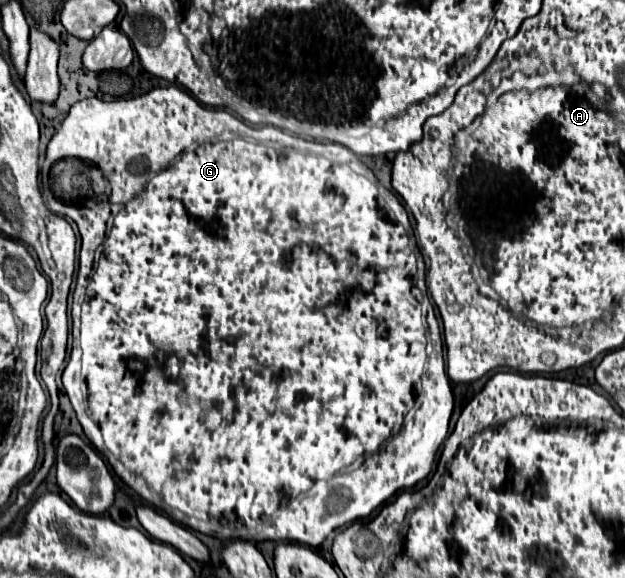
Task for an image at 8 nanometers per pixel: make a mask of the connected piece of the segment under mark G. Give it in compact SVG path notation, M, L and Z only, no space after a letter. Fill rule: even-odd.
M177 86L155 88L137 98L117 98L111 102L87 98L71 106L69 114L47 144L47 162L43 166L43 202L51 212L71 218L77 224L83 240L71 314L73 348L69 364L63 372L63 386L87 438L103 456L107 456L117 476L143 500L157 506L159 510L163 502L165 512L171 518L203 534L213 534L221 540L275 540L317 548L333 530L369 516L377 506L385 504L399 490L413 488L417 482L427 478L435 462L435 452L449 434L455 394L453 384L445 372L442 334L437 318L433 317L434 305L429 302L427 294L423 302L417 298L418 284L424 287L420 287L421 291L427 292L426 267L404 206L368 167L359 163L359 154L353 150L343 152L341 158L345 162L339 162L331 156L325 156L325 152L319 154L317 146L315 152L299 150L297 138L309 144L321 144L321 148L327 144L333 148L335 144L337 152L333 154L341 154L339 146L343 144L339 142L305 138L303 134L299 136L271 124L261 126L246 123L225 108L201 106L191 94ZM63 158L105 164L103 178L109 180L111 186L107 202L87 206L83 202L73 204L73 200L57 196L51 190L49 168L53 162ZM98 249L102 251L101 258L95 272L91 273L93 254ZM77 376L81 384L87 386L87 402L77 386Z

